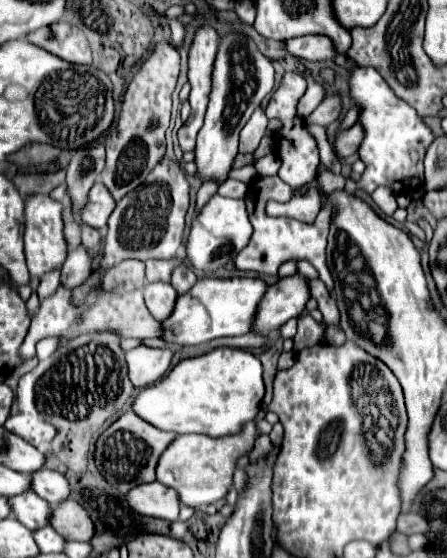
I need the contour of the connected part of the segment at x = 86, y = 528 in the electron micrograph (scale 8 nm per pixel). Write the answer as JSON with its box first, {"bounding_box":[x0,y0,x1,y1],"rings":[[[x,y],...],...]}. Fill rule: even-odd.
{"bounding_box":[50,498,94,542],"rings":[[[72,498],[52,508],[50,526],[66,540],[90,542],[90,538],[94,536],[94,524],[88,512]]]}

